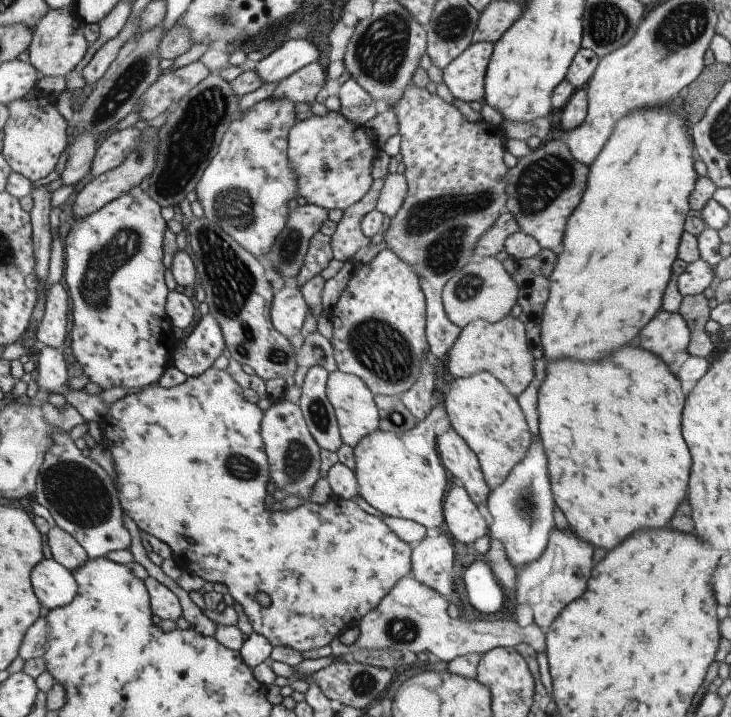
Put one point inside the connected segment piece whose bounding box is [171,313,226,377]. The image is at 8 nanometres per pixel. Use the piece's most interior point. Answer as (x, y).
(206, 342)

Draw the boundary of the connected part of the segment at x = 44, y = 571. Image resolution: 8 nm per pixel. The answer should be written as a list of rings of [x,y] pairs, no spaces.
[[[47,557],[32,569],[32,588],[41,606],[63,607],[74,600],[77,582],[73,574],[58,564],[52,557]]]

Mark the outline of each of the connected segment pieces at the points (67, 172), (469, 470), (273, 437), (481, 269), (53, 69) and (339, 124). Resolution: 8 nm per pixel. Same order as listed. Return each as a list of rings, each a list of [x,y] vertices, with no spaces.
[[[81,133],[67,148],[69,159],[61,173],[63,185],[76,185],[91,171],[96,154],[96,136],[92,133]]]
[[[450,427],[448,432],[437,436],[437,451],[450,476],[462,480],[472,502],[486,503],[491,488],[485,481],[478,457],[455,429]]]
[[[275,403],[264,411],[261,435],[269,464],[269,478],[289,498],[301,498],[310,502],[310,494],[320,479],[320,447],[313,439],[304,420],[301,408],[296,404]]]
[[[479,257],[470,261],[440,289],[440,298],[450,322],[460,328],[467,327],[475,320],[482,319],[489,323],[500,322],[510,315],[510,310],[517,304],[519,288],[510,276],[503,262],[495,257]]]
[[[68,8],[50,9],[41,16],[27,48],[30,63],[41,76],[67,77],[78,62],[84,58],[84,54],[88,50],[88,42],[84,37],[85,25],[83,18],[76,18]]]
[[[330,111],[322,117],[313,116],[312,119],[296,123],[288,137],[288,158],[291,167],[299,176],[298,196],[303,196],[309,204],[324,207],[327,211],[340,208],[343,211],[356,204],[372,186],[372,164],[378,155],[378,147],[367,135],[364,126],[354,124],[345,119],[340,112]]]

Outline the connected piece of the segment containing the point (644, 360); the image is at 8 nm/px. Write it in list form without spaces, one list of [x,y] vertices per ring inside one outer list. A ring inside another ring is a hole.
[[[626,344],[614,356],[602,358],[598,362],[578,362],[578,360],[552,360],[546,362],[546,377],[538,390],[539,439],[543,444],[548,459],[548,476],[552,487],[555,504],[566,516],[572,530],[598,548],[612,550],[618,542],[622,542],[628,534],[638,528],[662,528],[670,522],[672,512],[680,506],[680,500],[688,494],[688,478],[690,478],[690,452],[682,438],[682,408],[686,400],[687,386],[683,385],[677,375],[657,355],[650,354],[638,346]]]

